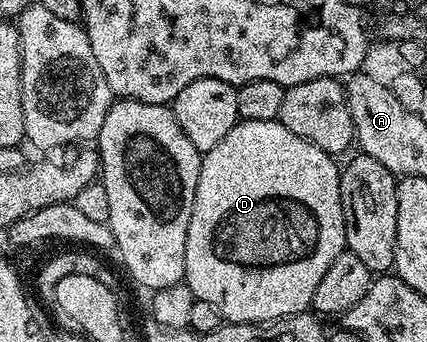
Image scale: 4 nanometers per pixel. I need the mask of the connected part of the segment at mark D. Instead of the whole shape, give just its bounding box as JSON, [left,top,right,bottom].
[185,120,347,323]

